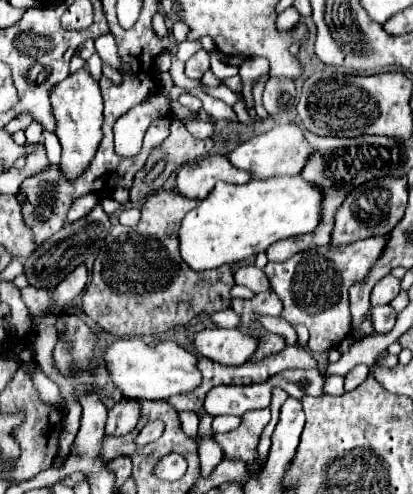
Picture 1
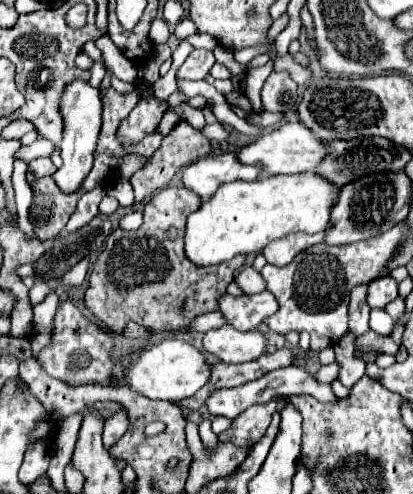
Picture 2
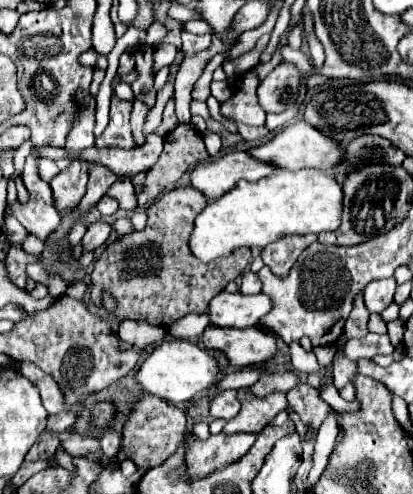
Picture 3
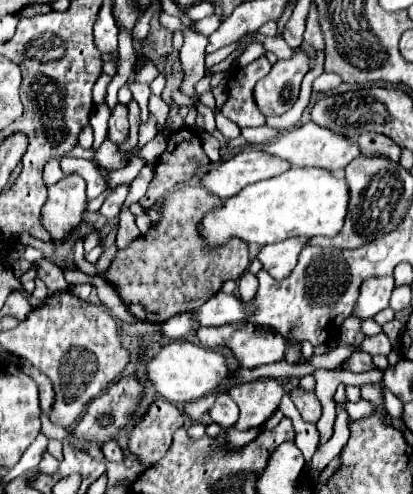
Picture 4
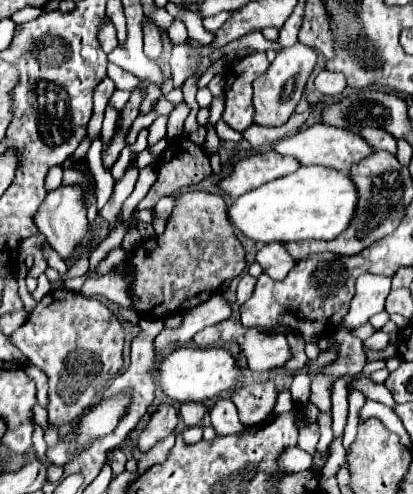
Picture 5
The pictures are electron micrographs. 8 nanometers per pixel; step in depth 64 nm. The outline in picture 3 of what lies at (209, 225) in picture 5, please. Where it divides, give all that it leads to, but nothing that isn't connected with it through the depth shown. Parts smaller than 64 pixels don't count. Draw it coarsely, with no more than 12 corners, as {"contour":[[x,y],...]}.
{"contour":[[164,192],[142,232],[96,260],[92,302],[168,326],[236,280],[250,248],[204,264],[194,220],[208,198]]}

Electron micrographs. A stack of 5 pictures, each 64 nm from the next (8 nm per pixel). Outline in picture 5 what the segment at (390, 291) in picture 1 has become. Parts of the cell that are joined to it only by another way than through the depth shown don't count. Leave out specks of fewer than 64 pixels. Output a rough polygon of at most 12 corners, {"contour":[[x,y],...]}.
{"contour":[[362,274],[342,328],[384,310],[390,278]]}

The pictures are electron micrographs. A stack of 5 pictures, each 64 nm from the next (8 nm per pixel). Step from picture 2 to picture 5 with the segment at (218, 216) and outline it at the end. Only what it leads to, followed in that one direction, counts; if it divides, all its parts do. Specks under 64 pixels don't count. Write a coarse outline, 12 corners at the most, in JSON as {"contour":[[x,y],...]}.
{"contour":[[300,166],[230,208],[252,240],[334,240],[354,220],[348,172]]}

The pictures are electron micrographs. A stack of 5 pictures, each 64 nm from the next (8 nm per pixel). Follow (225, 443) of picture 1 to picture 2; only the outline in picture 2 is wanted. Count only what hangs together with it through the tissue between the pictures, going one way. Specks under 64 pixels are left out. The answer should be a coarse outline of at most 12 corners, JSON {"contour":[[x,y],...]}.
{"contour":[[286,398],[246,408],[220,440],[256,444]]}

